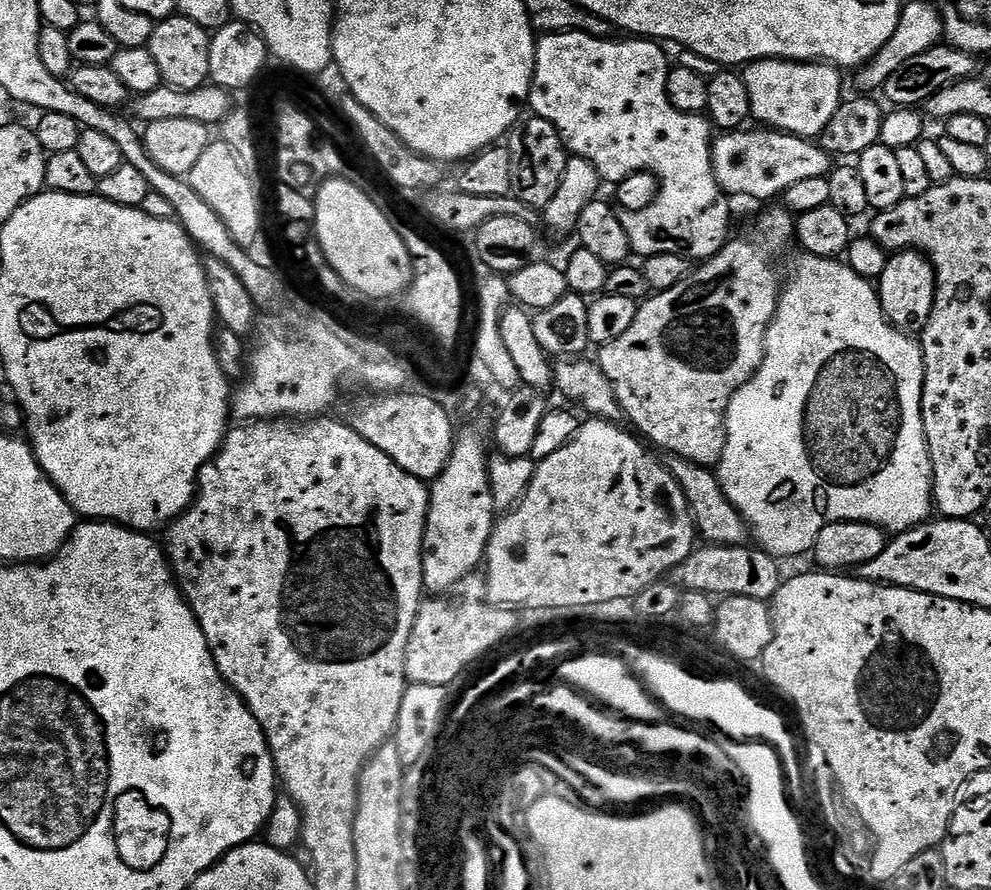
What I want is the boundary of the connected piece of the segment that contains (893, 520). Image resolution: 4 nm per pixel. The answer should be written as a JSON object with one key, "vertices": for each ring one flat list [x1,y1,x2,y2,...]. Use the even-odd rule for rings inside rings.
{"vertices":[[801,255,801,260,797,262,796,269,792,272,792,277,787,277,786,287,780,293,780,303,776,306,776,316,772,320,772,324,768,327,768,337,764,343,764,361,762,366,756,372,754,378,750,378,750,382,746,382,746,386,742,386,734,394,734,398,728,407,728,419,726,420,726,446,724,453,718,465,718,475,720,477,720,485,726,494,726,498,730,498,730,502,743,516,747,522,751,535,754,537,755,543,763,548,765,552,770,553,777,558,783,556,800,556,803,552,811,553,816,546,816,536,828,524,834,522,842,522,843,520,860,520,863,524,877,524,880,528,887,530,892,534,909,532,911,528,917,528,919,524,925,523,933,515,934,499,932,496,932,459,928,453,928,443,926,442,926,434,924,433,924,423,922,422,922,390,924,389,924,349,921,341,916,340,915,335,909,334,903,328,897,328,895,324,891,324,888,315,882,310,880,305,880,294,877,285,873,281,862,278,849,268,847,263,841,262,839,259,833,258,823,260,821,256]]}

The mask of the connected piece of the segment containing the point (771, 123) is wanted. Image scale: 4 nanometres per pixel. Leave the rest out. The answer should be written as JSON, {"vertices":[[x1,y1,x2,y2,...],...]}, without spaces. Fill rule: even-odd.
{"vertices":[[754,60,743,69,742,75,746,82,746,94,750,94,751,119,761,120,764,123,761,125,777,132,786,132,792,138,823,137,826,126,830,126,830,118,834,118,842,103,842,72,835,64,806,60]]}

